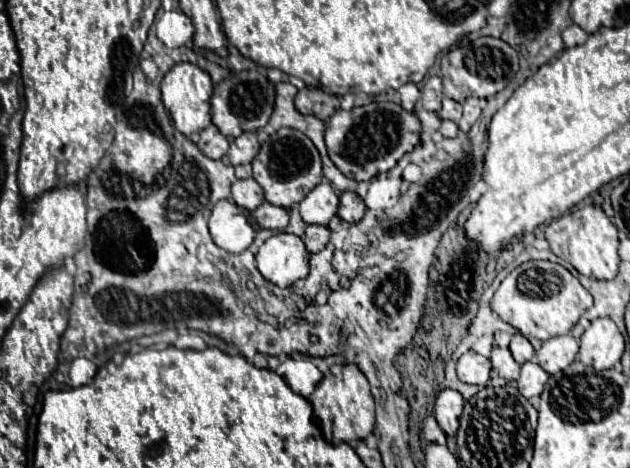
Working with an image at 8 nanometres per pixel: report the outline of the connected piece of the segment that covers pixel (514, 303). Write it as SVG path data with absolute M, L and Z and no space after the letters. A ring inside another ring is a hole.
M530 260L514 268L502 280L490 306L504 322L518 328L522 336L532 336L544 342L568 334L578 318L592 306L592 296L564 266L546 260Z

